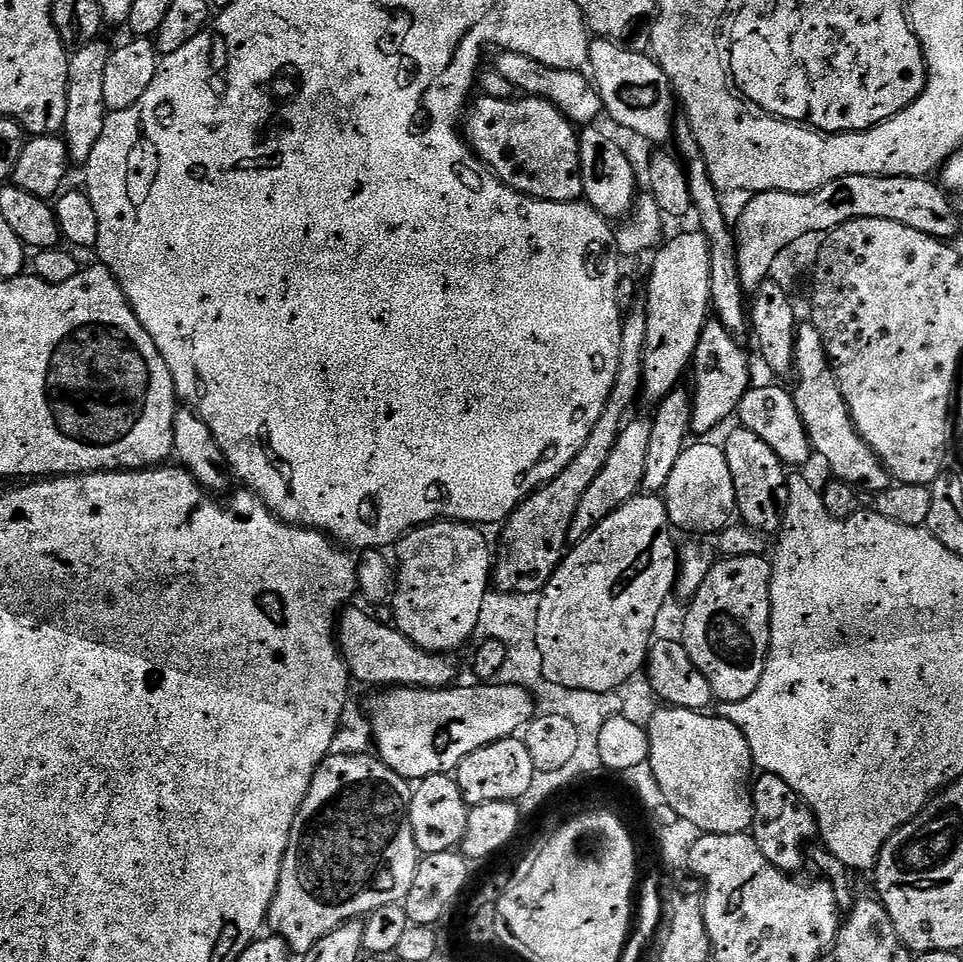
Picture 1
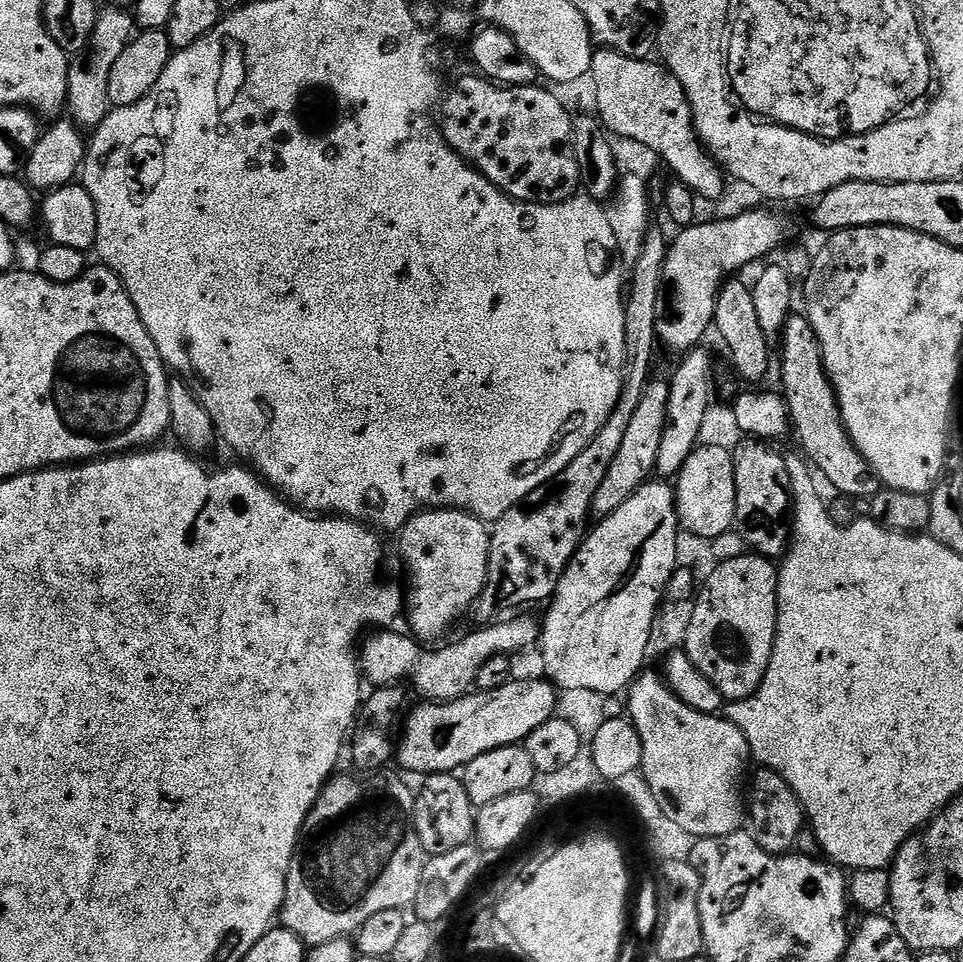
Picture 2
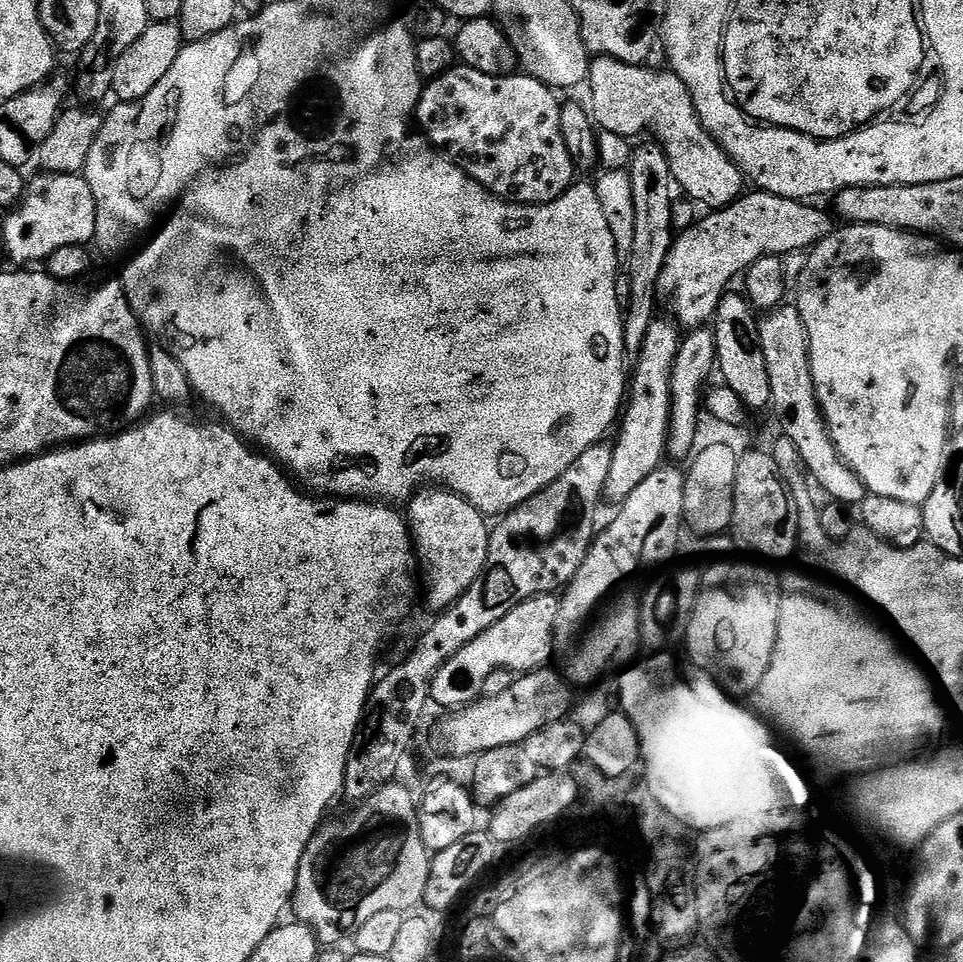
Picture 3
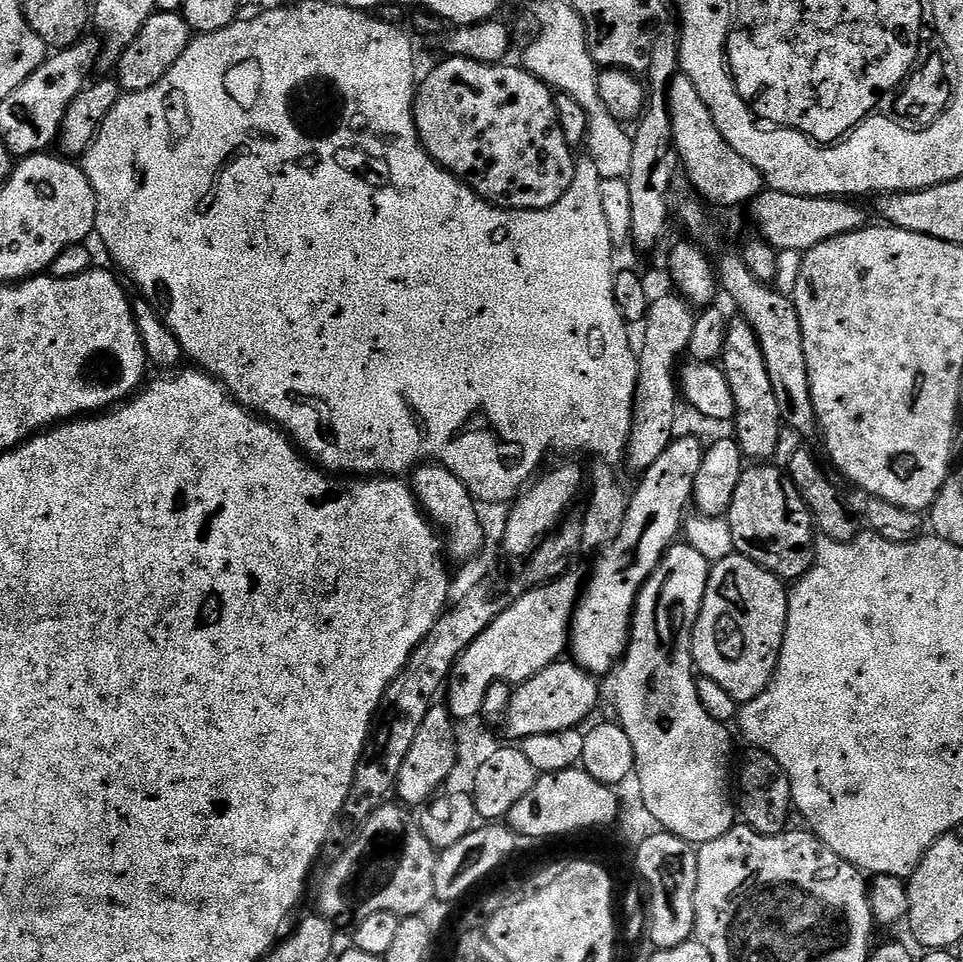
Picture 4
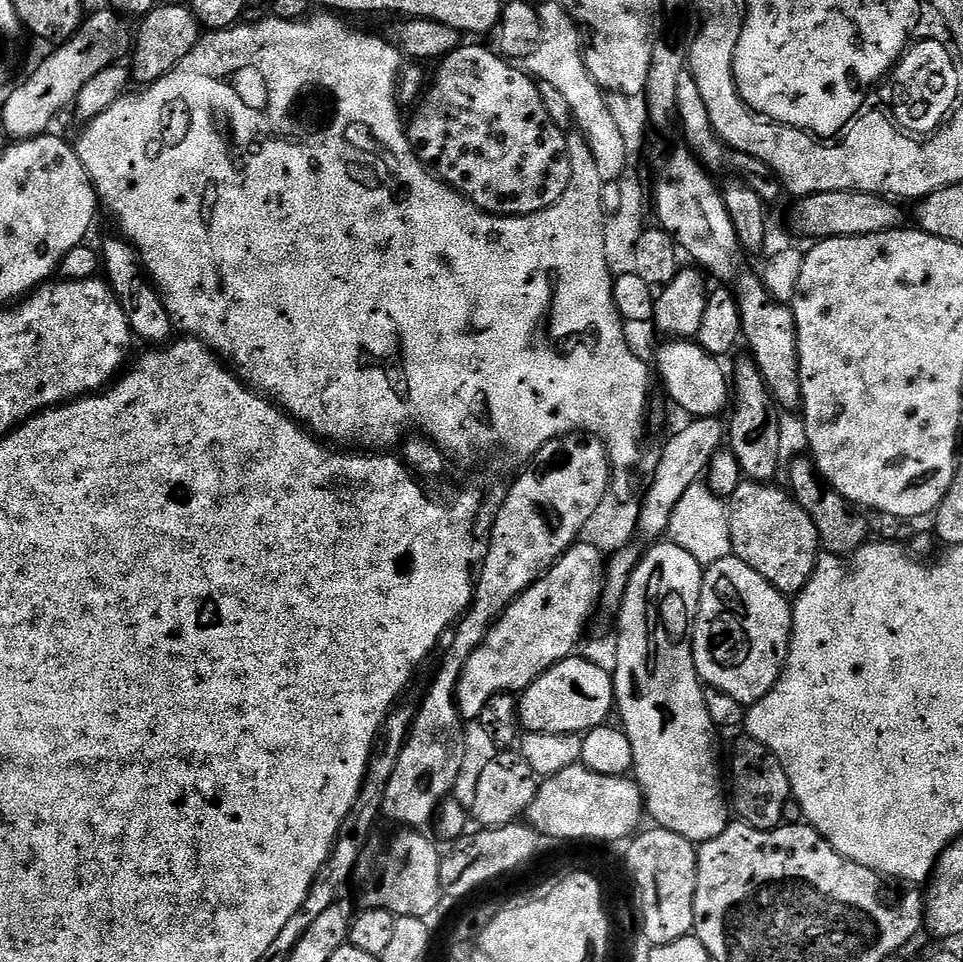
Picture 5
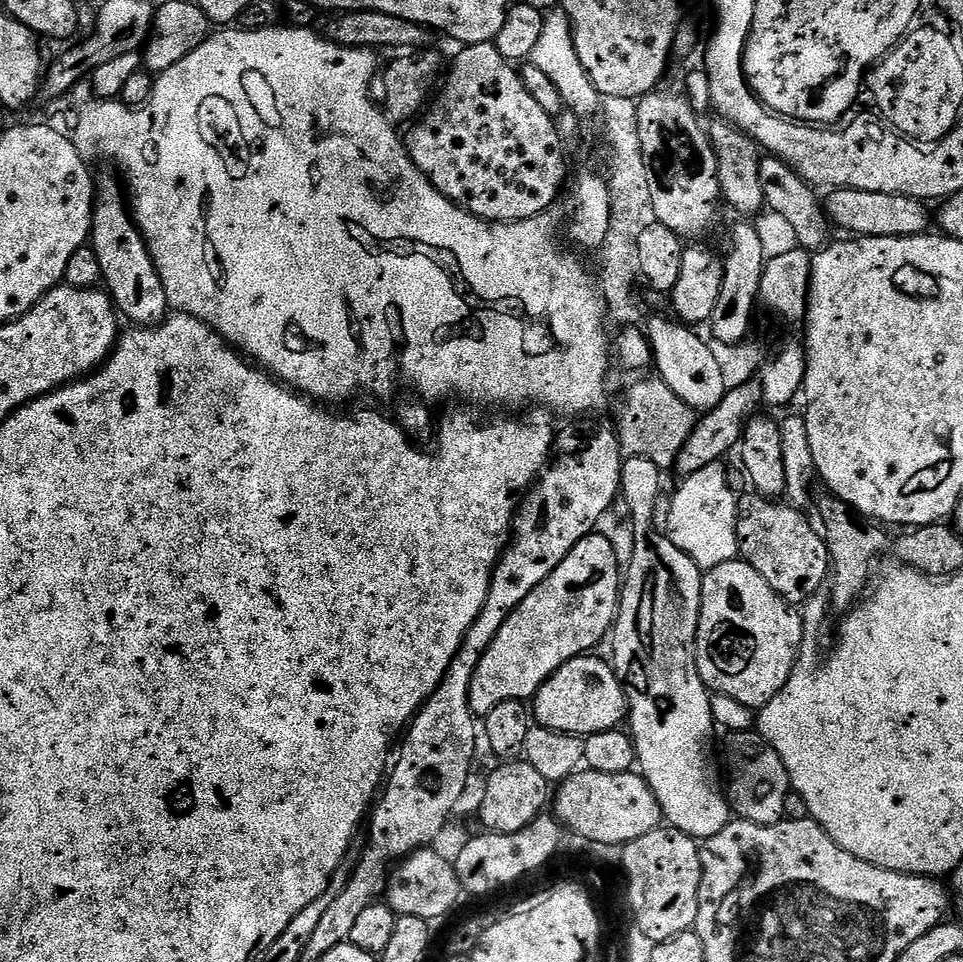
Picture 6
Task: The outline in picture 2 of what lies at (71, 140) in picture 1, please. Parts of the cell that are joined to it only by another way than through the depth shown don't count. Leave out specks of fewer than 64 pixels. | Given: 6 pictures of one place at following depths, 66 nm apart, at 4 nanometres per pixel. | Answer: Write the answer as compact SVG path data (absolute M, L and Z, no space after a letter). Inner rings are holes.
M115 6L101 7L96 17L94 34L90 34L90 42L86 42L86 46L81 52L77 52L71 57L68 65L66 112L72 123L78 125L81 130L95 130L108 117L110 70L131 43L136 31L136 21L129 9Z

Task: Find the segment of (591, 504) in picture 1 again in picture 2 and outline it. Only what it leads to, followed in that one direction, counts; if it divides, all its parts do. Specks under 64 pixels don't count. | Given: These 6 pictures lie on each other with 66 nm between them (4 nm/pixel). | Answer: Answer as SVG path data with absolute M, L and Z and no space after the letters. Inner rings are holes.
M649 379L648 389L642 394L642 402L638 402L638 406L634 409L634 418L630 418L630 426L622 438L622 447L618 449L606 478L602 478L602 486L598 486L598 494L594 494L593 517L603 518L614 514L614 510L618 510L622 502L626 502L643 484L653 479L658 446L662 442L662 430L666 426L667 401L668 380Z

